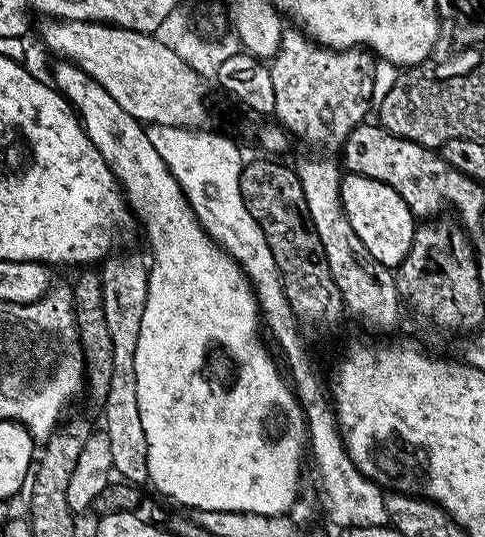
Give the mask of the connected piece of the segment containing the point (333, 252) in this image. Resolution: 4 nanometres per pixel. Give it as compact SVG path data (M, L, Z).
M307 158L297 166L313 228L317 236L321 236L321 248L325 248L325 260L329 260L329 272L333 272L333 280L341 292L344 307L350 313L352 310L363 322L372 322L375 326L391 326L398 320L399 310L401 311L395 274L392 267L382 266L373 260L365 244L361 244L361 236L353 232L353 224L349 224L349 218L345 216L341 200L344 175L339 174L340 163L336 159L335 162L331 158Z

